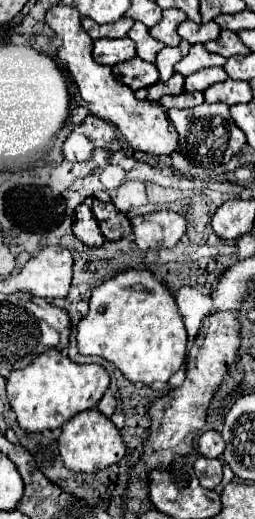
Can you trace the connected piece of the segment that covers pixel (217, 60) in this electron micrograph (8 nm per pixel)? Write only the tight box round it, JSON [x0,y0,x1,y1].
[174,44,226,76]

